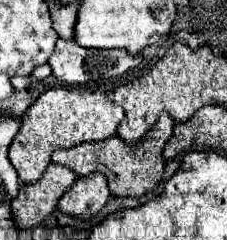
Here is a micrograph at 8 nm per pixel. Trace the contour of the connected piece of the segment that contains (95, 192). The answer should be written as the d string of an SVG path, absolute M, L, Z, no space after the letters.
M89 176L89 178L79 178L59 200L57 210L69 216L79 216L81 220L91 220L109 200L109 188L107 188L107 180L103 180L103 176Z

